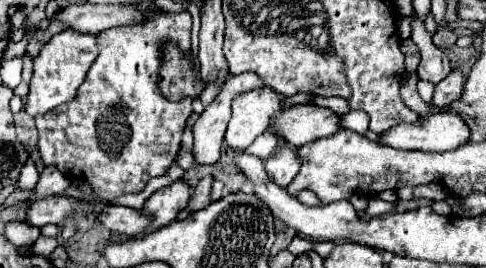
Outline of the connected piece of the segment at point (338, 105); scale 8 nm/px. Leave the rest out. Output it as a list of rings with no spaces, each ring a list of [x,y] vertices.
[[[317,96],[314,103],[320,107],[326,107],[333,112],[344,115],[350,111],[347,100],[340,97],[320,97]]]

